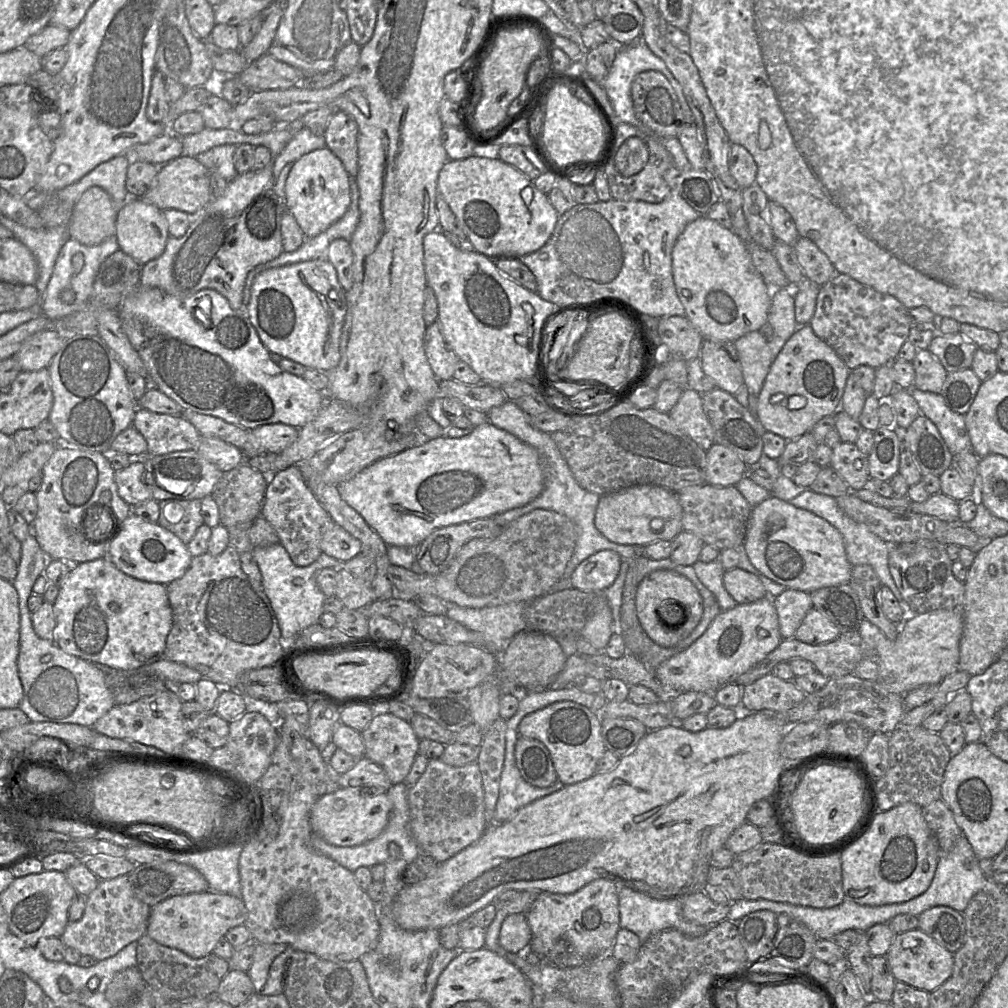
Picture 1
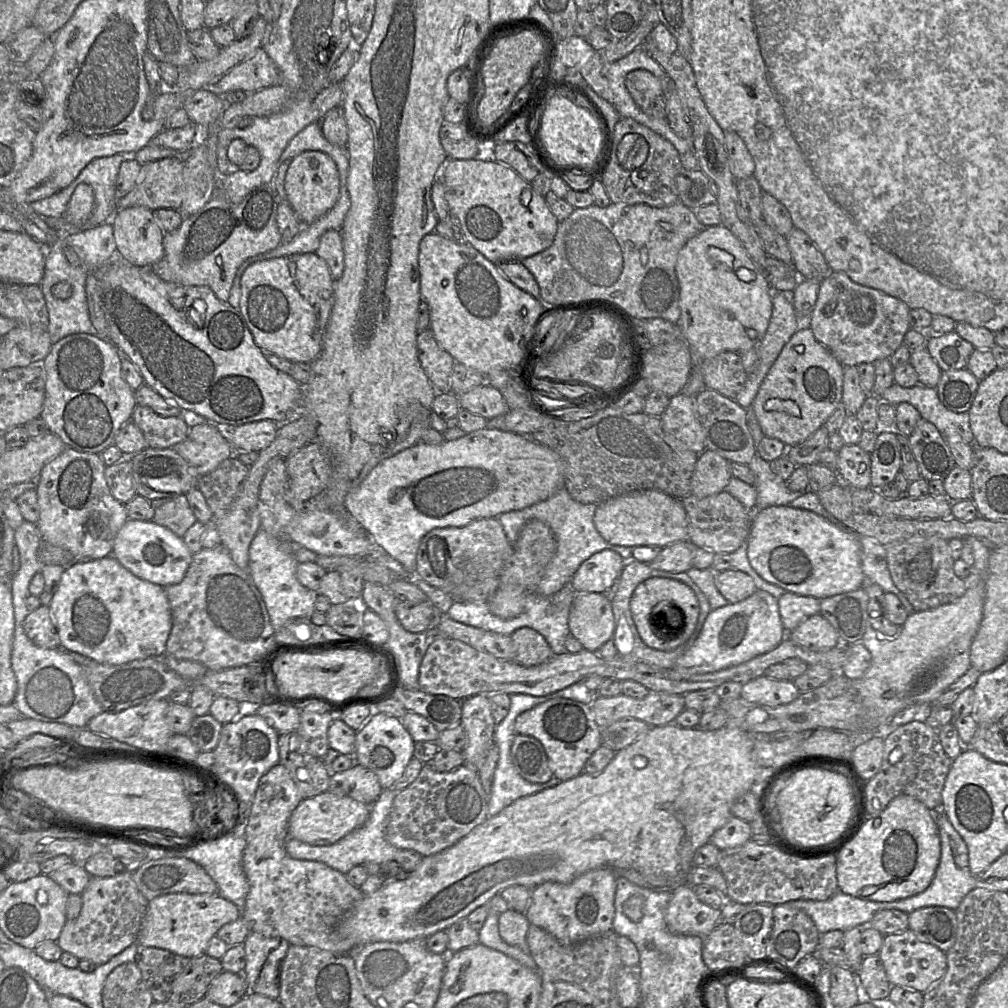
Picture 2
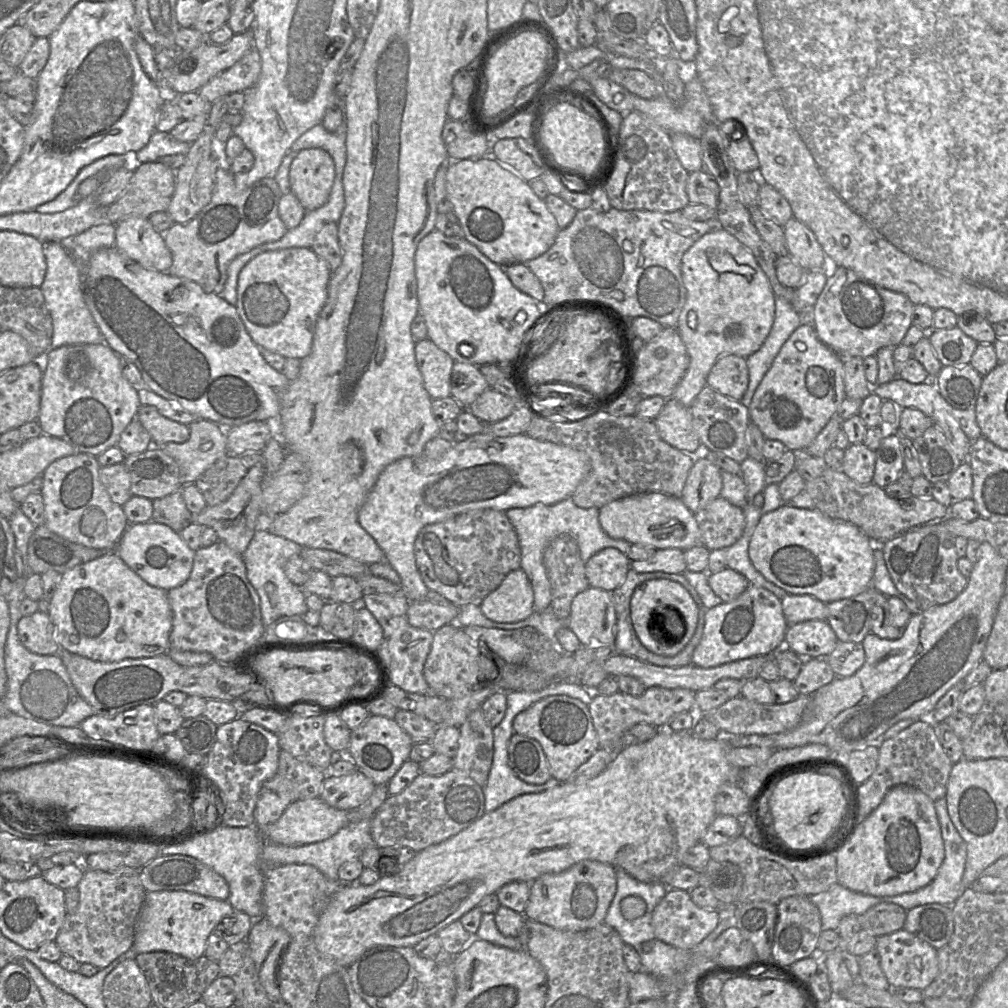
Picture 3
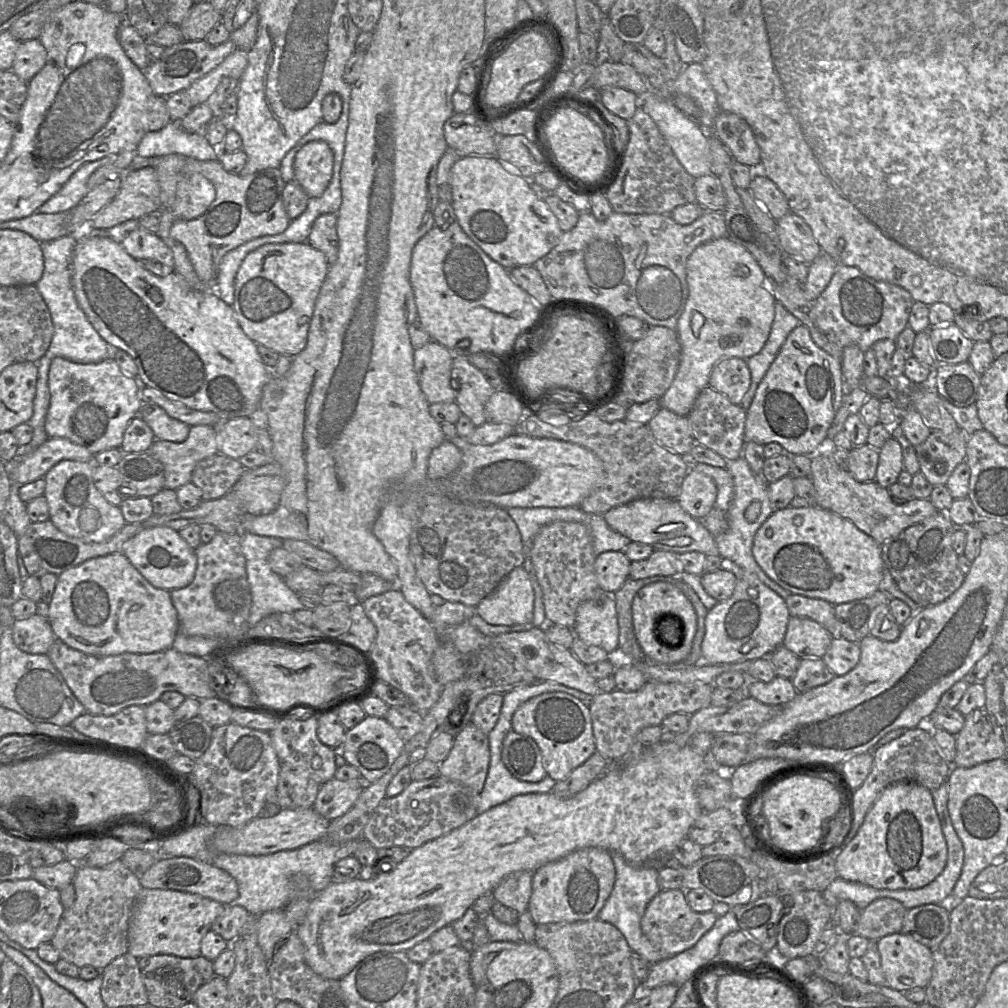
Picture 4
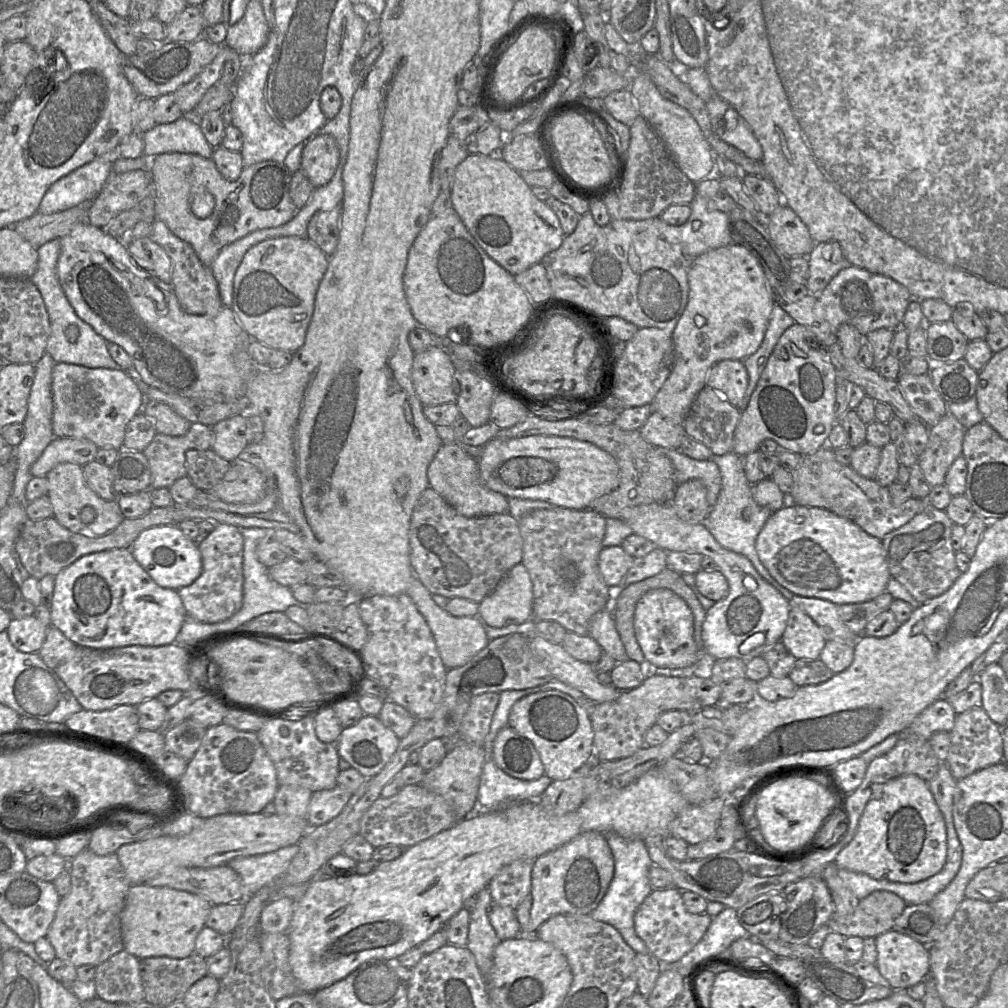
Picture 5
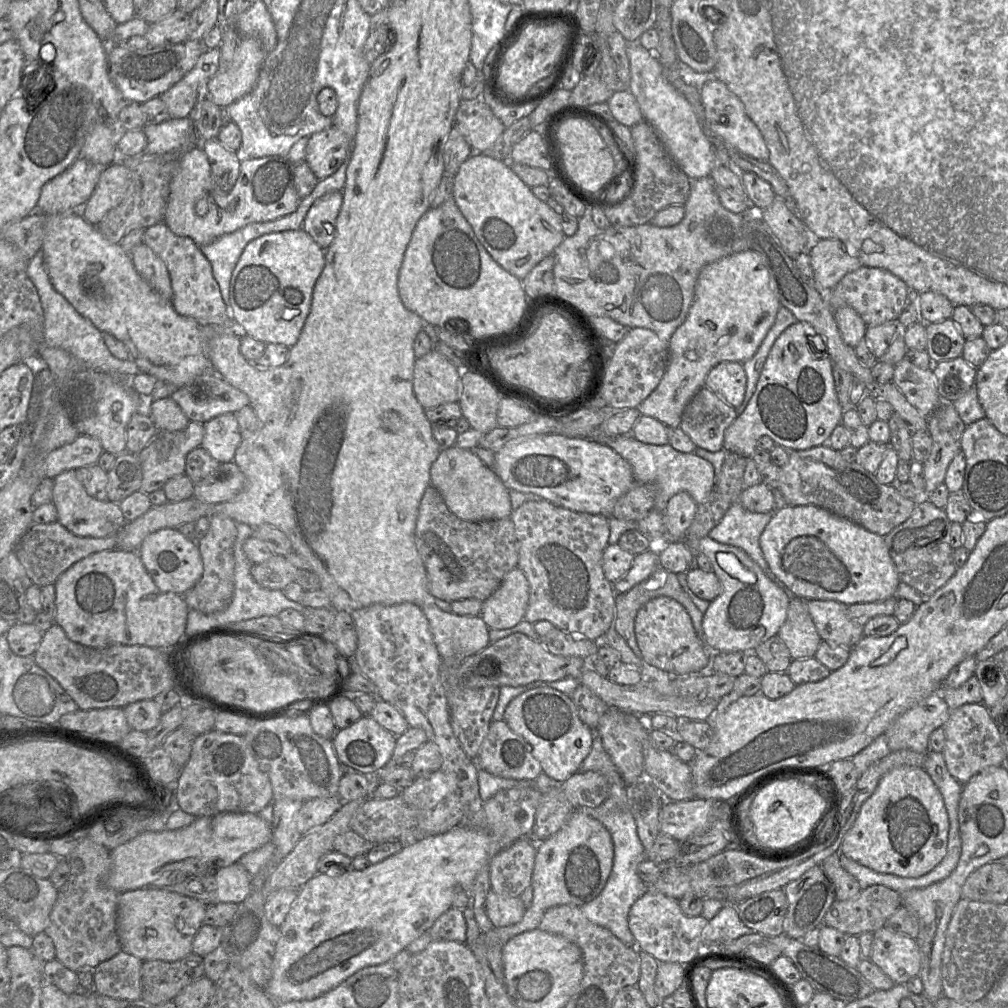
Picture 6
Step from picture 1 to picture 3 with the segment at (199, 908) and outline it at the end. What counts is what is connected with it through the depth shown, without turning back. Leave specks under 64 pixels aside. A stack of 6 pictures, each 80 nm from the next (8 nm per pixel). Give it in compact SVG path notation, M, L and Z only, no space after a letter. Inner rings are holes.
M146 892L131 949L136 954L164 951L197 959L204 955L207 939L215 927L234 912L235 909L227 900L213 899L192 892Z

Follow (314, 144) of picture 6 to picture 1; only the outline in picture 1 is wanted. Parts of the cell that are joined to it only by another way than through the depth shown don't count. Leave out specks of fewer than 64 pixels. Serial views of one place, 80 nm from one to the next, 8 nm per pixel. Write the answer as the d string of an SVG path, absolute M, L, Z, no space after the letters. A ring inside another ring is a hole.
M327 147L303 155L293 163L285 183L286 210L296 219L306 238L315 237L341 219L351 204L350 175Z

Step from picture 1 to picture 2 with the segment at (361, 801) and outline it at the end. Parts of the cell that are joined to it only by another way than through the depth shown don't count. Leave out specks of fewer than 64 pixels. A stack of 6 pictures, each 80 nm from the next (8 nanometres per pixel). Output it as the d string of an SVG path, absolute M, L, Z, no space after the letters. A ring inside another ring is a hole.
M328 790L312 798L303 799L292 812L288 822L288 838L313 846L331 845L362 826L370 813L370 805L350 797L339 797Z

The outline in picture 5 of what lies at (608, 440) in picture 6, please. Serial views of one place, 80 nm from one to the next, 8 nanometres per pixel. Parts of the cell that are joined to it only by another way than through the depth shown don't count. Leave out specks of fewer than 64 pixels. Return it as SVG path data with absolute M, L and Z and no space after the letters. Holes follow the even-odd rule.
M663 449L674 467L674 480L677 485L691 479L703 482L707 489L707 502L712 508L722 488L721 472L712 460L696 460L682 454L678 449Z

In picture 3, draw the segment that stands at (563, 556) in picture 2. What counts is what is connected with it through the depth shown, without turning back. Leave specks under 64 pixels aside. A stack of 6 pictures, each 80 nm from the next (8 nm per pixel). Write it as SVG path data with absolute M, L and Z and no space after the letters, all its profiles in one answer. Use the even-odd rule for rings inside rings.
M571 497L563 499L555 504L546 505L537 503L529 507L511 508L505 511L506 516L510 520L518 536L521 549L520 568L522 568L526 573L533 589L534 611L529 617L519 622L502 623L494 622L487 618L483 614L480 605L466 604L459 606L456 623L463 628L479 625L484 628L487 627L500 630L517 630L519 628L522 629L530 626L535 628L539 634L542 634L550 643L552 648L560 649L556 633L560 628L567 626L567 620L558 618L549 608L552 599L551 584L543 562L544 552L548 545L556 537L562 534L568 534L576 539L580 550L580 556L584 563L586 563L593 555L605 548L616 548L622 553L628 555L631 546L633 545L625 540L611 538L602 529L599 523L599 511L600 508L596 507L587 509L578 507Z

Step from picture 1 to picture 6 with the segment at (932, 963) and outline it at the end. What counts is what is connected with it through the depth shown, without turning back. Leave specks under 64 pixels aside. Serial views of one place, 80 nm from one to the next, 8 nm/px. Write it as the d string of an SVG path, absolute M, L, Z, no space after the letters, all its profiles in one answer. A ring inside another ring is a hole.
M886 927L874 932L870 960L895 984L920 976L921 954L916 940Z

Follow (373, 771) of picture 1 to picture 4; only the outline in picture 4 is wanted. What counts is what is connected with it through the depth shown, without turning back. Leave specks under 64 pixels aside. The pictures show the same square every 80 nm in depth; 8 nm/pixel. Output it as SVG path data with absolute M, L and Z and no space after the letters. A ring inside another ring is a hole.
M335 777L321 784L313 809L331 821L346 814L358 799L362 780L340 781Z

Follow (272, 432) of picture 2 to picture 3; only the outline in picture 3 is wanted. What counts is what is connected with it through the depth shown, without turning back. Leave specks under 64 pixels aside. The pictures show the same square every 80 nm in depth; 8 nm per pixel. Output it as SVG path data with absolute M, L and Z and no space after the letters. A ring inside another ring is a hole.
M250 421L226 430L228 454L242 456L249 452L262 452L273 436L266 421Z

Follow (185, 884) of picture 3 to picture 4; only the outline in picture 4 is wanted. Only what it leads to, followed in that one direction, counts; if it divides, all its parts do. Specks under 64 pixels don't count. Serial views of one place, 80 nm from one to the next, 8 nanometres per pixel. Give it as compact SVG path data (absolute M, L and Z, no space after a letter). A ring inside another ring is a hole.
M162 857L139 876L139 881L146 889L171 889L199 894L225 906L235 903L239 896L237 881L228 872L191 857Z

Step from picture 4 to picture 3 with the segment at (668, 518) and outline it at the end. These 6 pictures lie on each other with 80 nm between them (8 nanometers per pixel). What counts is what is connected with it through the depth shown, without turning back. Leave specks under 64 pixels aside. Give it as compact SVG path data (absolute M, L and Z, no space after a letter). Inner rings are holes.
M646 492L614 500L600 508L599 523L614 539L631 544L653 546L658 549L687 550L701 545L697 521L681 498L661 492Z

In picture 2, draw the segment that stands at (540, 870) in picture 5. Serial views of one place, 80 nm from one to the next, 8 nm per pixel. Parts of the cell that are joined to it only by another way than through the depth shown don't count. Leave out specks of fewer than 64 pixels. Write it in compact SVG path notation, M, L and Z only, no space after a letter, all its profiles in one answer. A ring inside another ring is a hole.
M592 869L568 884L544 882L531 889L531 899L524 913L530 924L552 934L563 944L576 944L612 930L617 877L608 869Z

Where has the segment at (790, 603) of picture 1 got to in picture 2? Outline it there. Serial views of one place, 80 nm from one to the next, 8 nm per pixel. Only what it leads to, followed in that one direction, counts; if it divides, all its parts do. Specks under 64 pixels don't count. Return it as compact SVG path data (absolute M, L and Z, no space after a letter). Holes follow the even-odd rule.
M785 592L778 599L779 613L786 633L792 632L801 622L820 613L820 600Z

